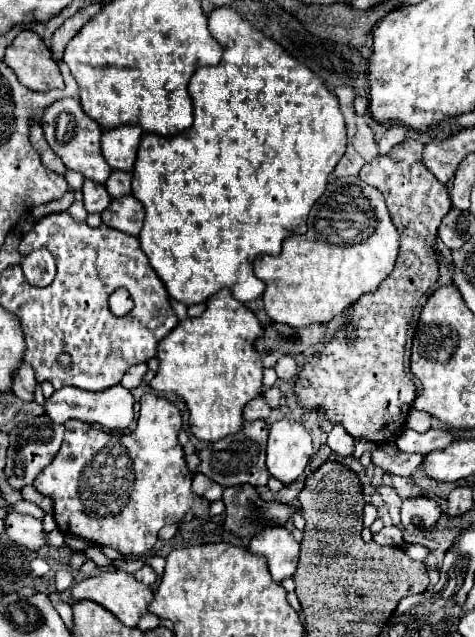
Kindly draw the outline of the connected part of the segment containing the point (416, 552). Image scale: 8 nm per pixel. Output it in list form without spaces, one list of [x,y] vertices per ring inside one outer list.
[[[407,544],[405,553],[412,559],[424,562],[430,551],[420,544]]]

